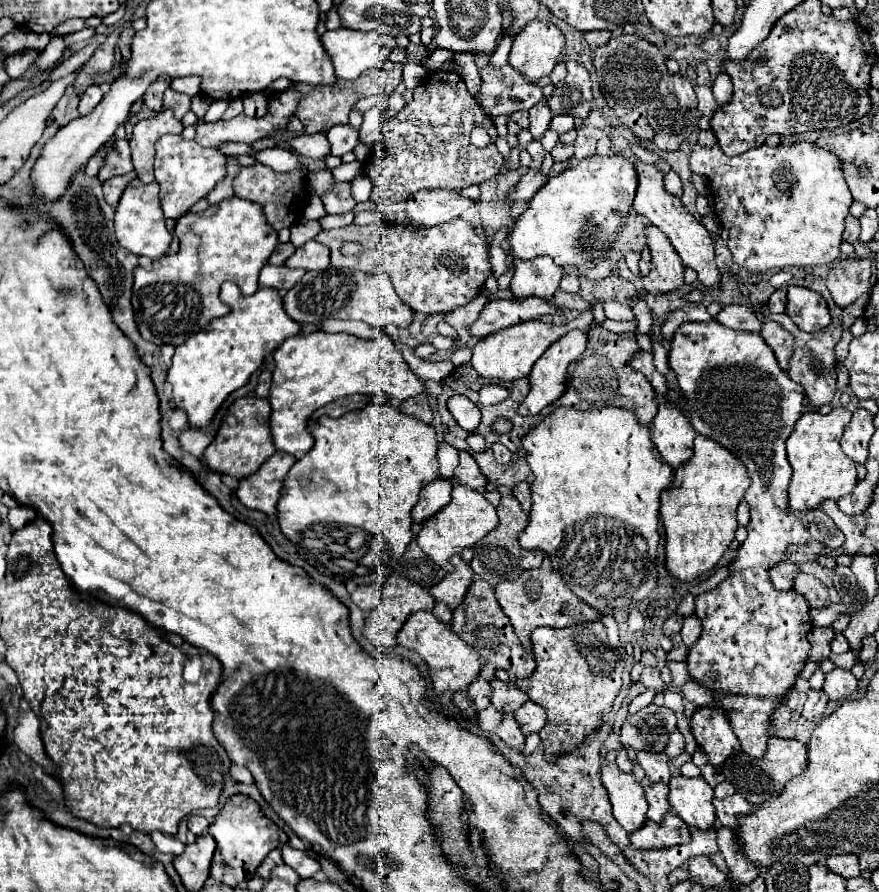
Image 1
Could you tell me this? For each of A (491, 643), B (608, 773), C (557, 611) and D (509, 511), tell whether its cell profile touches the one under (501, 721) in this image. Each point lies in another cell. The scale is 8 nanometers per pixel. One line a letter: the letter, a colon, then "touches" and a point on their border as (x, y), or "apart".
A: apart
B: apart
C: apart
D: apart

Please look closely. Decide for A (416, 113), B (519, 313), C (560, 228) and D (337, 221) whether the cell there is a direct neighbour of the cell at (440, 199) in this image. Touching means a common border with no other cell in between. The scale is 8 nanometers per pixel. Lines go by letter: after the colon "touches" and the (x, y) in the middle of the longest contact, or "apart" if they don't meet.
A: touches (431, 188)
B: apart
C: apart
D: apart

